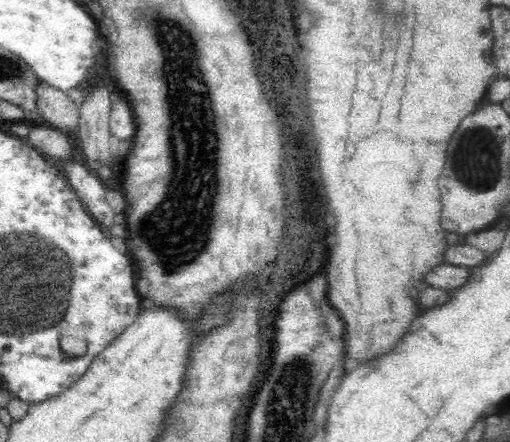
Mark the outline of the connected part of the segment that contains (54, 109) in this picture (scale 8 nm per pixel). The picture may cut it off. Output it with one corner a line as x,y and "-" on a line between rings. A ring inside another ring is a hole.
42,79
37,83
37,111
47,127
59,130
67,137
78,134
79,107
69,99
68,92
51,87

